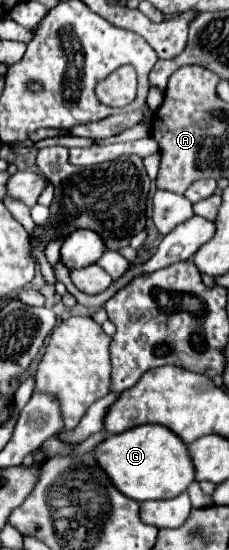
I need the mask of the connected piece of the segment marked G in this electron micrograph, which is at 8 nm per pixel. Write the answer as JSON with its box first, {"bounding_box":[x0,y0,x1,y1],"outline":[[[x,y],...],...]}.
{"bounding_box":[96,424,194,502],"outline":[[[142,424],[108,436],[96,446],[96,460],[104,466],[112,482],[116,482],[116,488],[138,502],[176,498],[194,482],[194,464],[188,454],[188,444],[180,442],[172,430],[160,424]]]}

